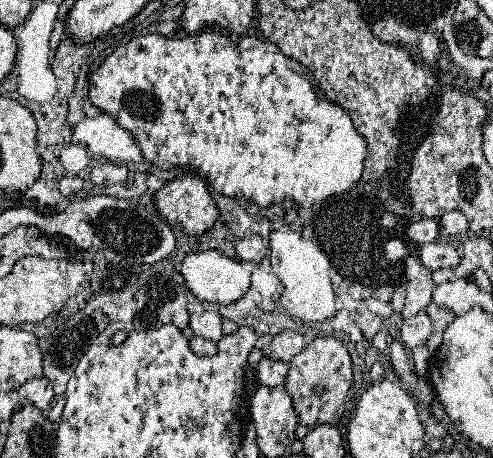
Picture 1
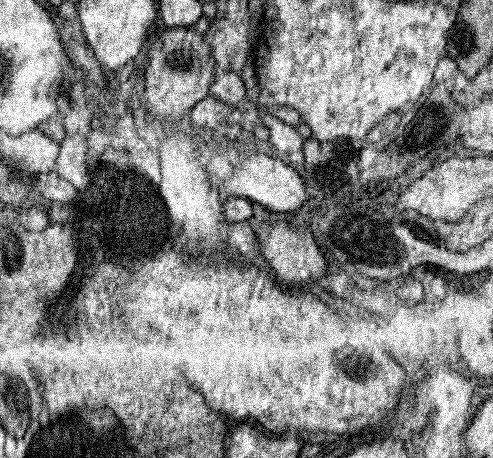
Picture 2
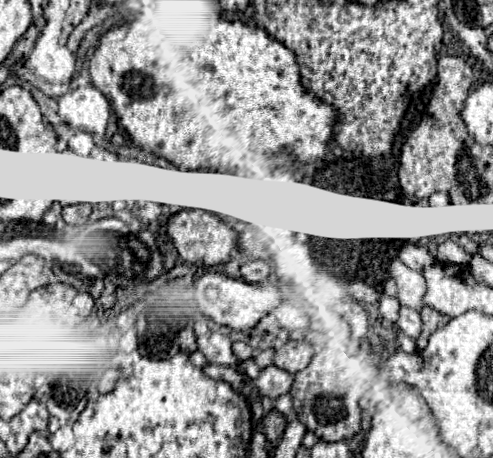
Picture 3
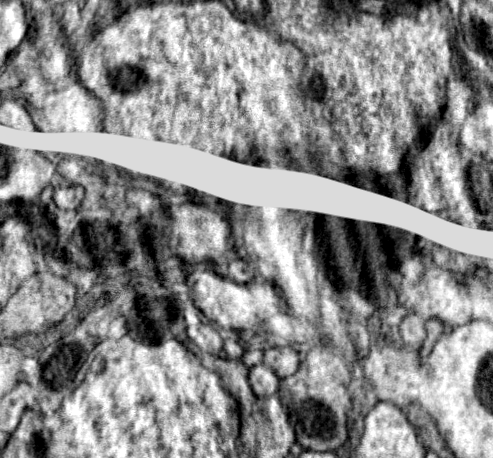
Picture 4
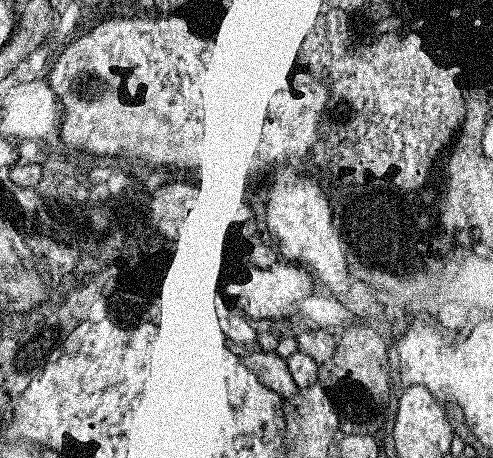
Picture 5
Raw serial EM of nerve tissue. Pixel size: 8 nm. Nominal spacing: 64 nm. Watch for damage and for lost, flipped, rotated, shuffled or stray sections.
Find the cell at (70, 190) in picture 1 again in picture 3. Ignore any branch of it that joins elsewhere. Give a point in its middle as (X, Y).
(78, 215)

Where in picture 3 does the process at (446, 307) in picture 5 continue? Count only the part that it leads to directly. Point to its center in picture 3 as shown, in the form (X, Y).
(410, 320)

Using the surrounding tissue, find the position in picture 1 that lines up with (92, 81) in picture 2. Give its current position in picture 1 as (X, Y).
(405, 364)

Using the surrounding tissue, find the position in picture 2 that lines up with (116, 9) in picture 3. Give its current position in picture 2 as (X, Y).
(377, 443)

